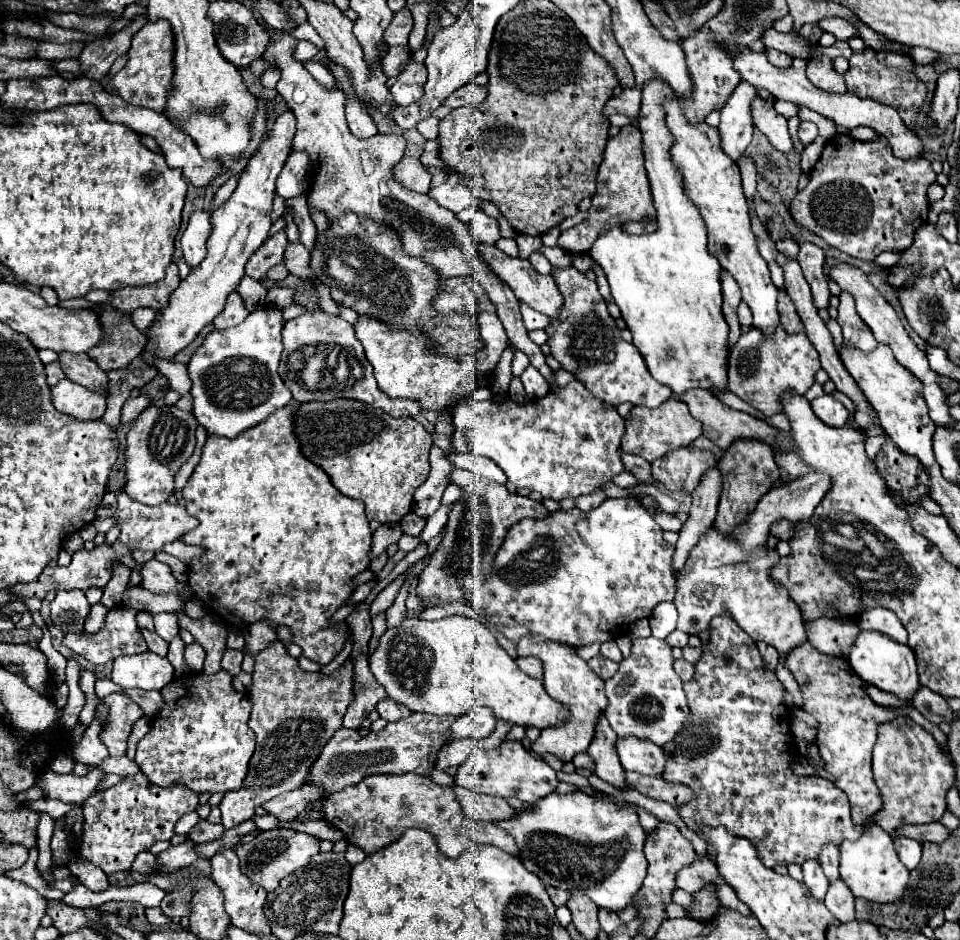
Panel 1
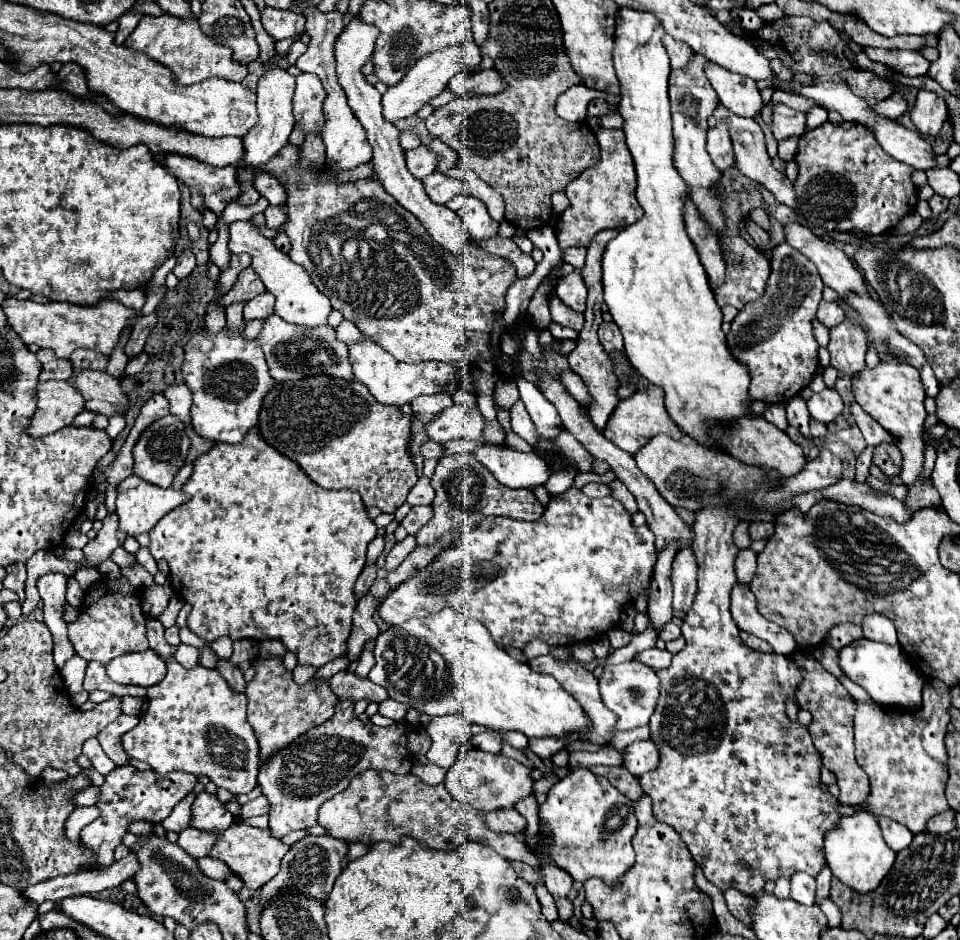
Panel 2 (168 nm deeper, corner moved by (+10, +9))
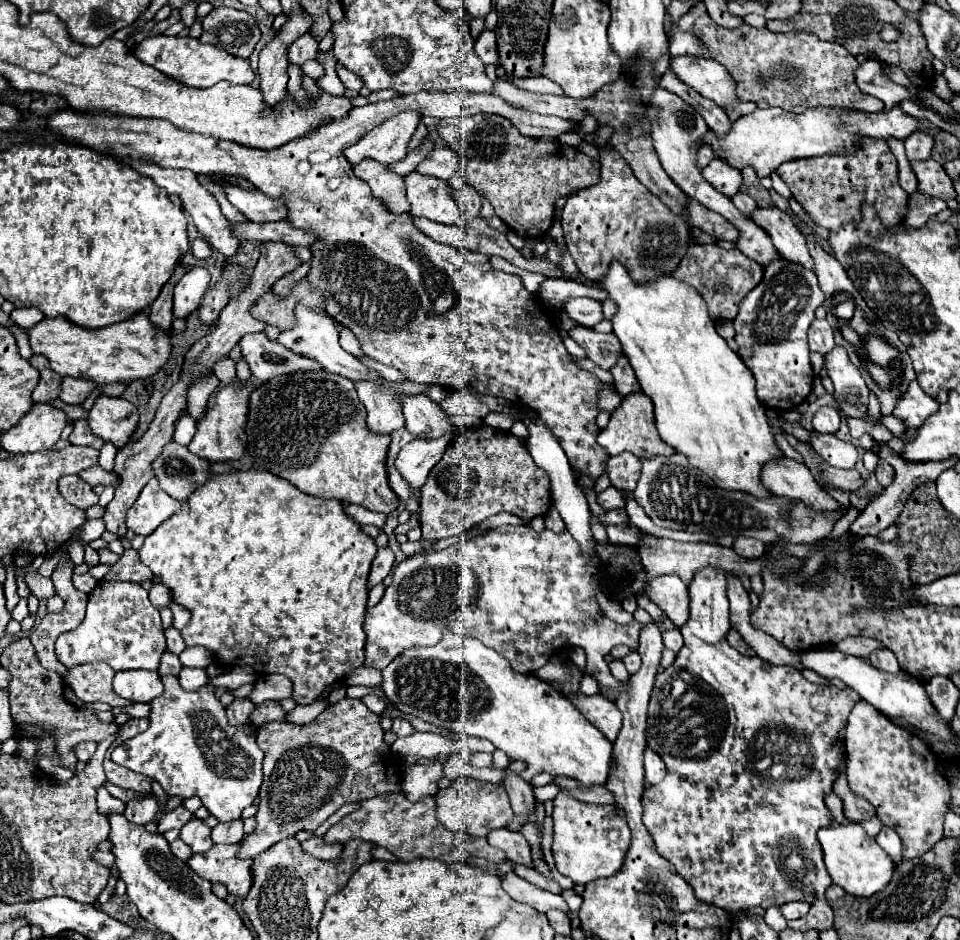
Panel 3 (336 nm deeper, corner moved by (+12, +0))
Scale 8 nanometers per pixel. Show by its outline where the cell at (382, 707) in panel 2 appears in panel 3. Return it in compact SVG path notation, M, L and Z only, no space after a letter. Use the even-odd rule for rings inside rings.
M394 718L392 732L398 734L398 736L410 736L410 734L414 734L416 730L412 728L412 724L410 724L406 718Z

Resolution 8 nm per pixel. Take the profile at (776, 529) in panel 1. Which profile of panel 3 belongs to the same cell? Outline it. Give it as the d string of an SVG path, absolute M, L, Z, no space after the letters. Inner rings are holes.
M738 536L734 540L734 552L744 556L744 558L760 558L764 552L766 552L766 546L764 542L756 540L756 538L744 538L744 536Z

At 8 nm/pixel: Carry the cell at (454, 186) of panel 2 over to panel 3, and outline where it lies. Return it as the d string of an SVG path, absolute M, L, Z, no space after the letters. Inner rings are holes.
M418 172L408 174L404 180L412 216L424 216L440 224L456 224L462 218L462 208L450 194L448 182Z

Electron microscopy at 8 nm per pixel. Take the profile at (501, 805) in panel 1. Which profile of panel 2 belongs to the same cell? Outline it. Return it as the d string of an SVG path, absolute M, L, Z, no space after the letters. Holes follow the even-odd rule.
M498 809L498 811L486 811L484 815L486 827L492 831L504 831L504 833L520 833L526 829L526 819L516 809Z

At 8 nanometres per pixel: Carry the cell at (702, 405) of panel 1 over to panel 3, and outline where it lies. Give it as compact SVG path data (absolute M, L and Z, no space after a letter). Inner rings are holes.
M784 458L768 464L762 470L762 482L776 496L784 496L794 502L804 502L808 508L816 512L826 512L826 510L844 512L844 508L840 508L840 504L824 488L820 488L808 466L792 458Z

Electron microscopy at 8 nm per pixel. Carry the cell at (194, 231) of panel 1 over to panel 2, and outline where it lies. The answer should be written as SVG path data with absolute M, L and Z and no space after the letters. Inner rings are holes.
M186 247L186 249L182 251L182 255L178 257L178 263L176 263L176 267L174 267L172 273L174 273L178 279L184 279L184 277L188 277L188 275L194 271L194 267L196 267L196 257L194 257L192 249Z

